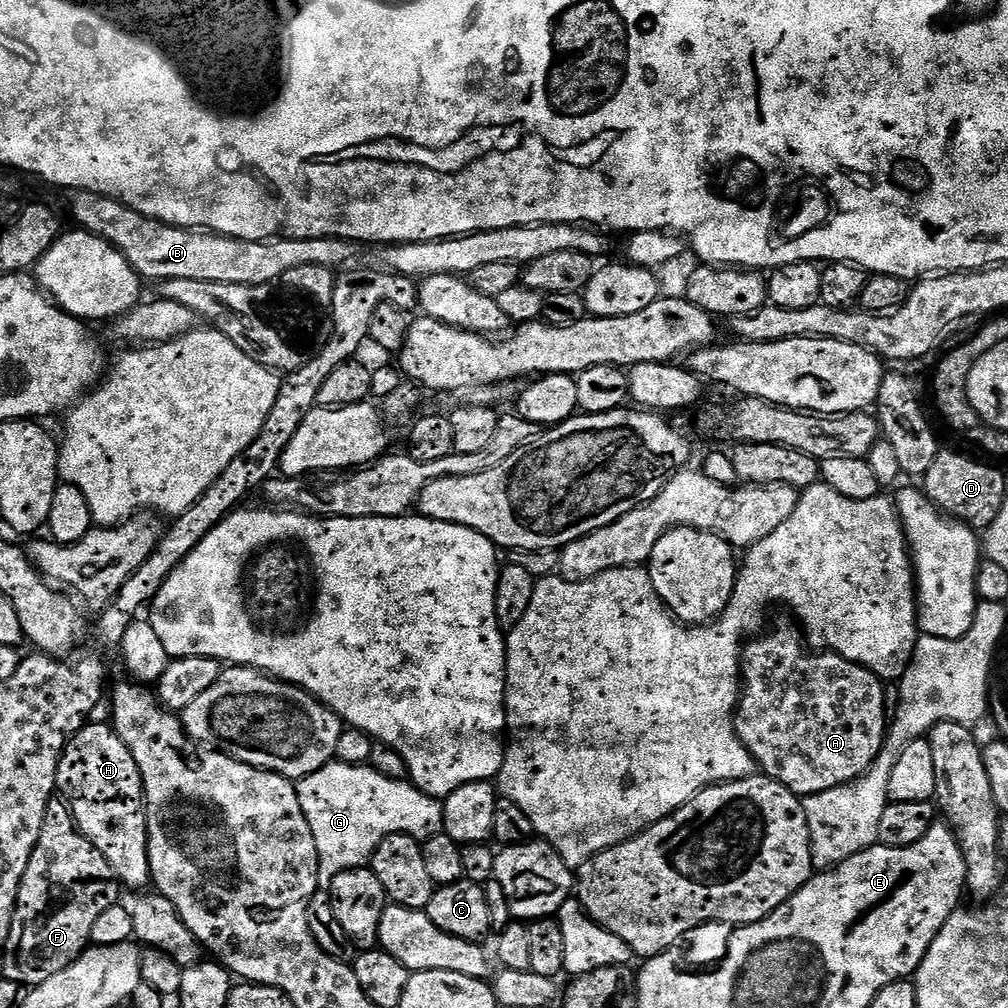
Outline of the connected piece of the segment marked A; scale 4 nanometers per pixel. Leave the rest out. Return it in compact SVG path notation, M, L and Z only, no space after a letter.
M788 620L745 643L740 658L743 683L734 719L738 738L750 750L757 769L803 798L858 779L878 758L890 720L884 709L885 681L869 668L838 654L809 650L801 629Z

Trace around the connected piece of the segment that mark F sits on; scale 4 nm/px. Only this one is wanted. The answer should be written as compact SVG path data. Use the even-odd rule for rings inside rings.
M54 798L48 803L42 834L34 854L30 854L30 866L22 874L10 938L2 945L3 979L35 986L66 970L89 947L94 922L118 903L120 892L122 885L114 866L79 832L67 803Z

